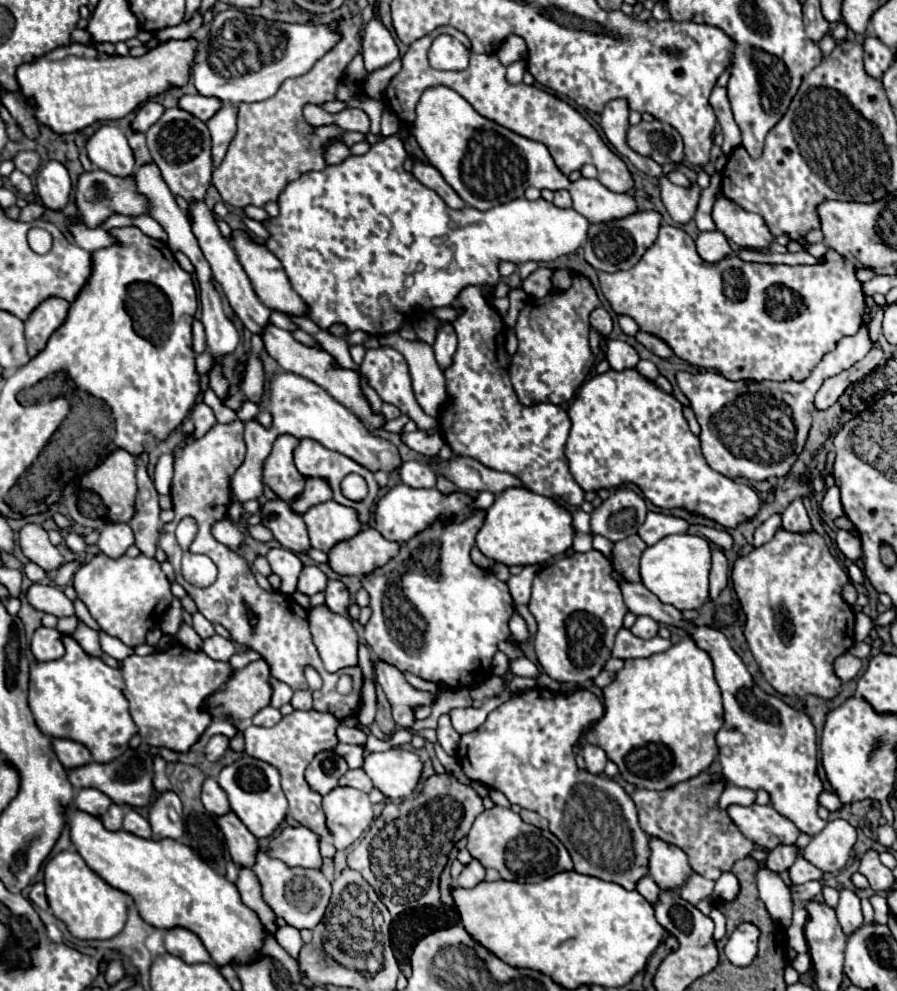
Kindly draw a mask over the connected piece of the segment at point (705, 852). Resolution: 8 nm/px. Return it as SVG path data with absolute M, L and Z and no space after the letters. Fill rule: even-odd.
M708 771L678 783L666 791L636 789L632 801L636 803L640 827L650 835L666 843L680 847L688 859L690 867L708 879L718 879L724 871L730 871L738 859L748 857L754 851L754 843L742 835L742 831L728 817L726 809L720 809L718 799L726 787L720 775Z

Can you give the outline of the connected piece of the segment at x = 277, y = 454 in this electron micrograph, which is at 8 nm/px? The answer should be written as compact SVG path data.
M280 435L264 463L264 483L274 491L276 497L284 501L288 501L288 491L300 491L300 475L292 461L292 451L296 445L298 439L292 435Z

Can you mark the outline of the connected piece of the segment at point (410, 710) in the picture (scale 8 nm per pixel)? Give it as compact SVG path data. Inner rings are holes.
M380 661L376 667L376 679L384 689L386 699L392 707L392 717L400 727L412 727L416 721L414 711L422 705L432 705L434 701L432 693L412 687L396 667L384 661Z

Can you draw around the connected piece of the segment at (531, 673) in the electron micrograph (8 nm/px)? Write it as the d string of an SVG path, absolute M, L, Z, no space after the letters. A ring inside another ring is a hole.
M516 657L516 659L510 659L510 673L520 675L520 677L536 679L538 677L538 667L526 657Z

